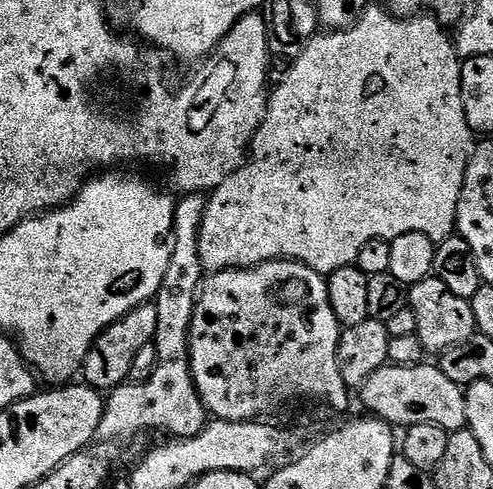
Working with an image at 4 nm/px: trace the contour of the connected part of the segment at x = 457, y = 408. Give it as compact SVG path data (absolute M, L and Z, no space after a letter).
M426 361L410 367L389 363L375 369L375 373L371 373L371 377L367 377L365 384L359 388L361 403L369 410L366 412L397 429L426 423L439 425L439 429L447 429L451 433L466 430L466 388L451 381L440 366L433 364L432 367L431 363Z

